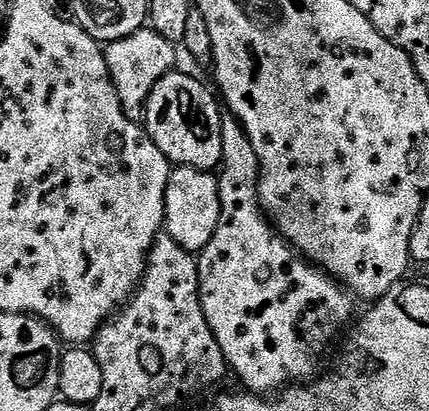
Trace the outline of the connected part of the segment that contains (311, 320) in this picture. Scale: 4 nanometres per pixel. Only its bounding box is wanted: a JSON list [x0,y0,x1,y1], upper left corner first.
[197,113,356,393]

